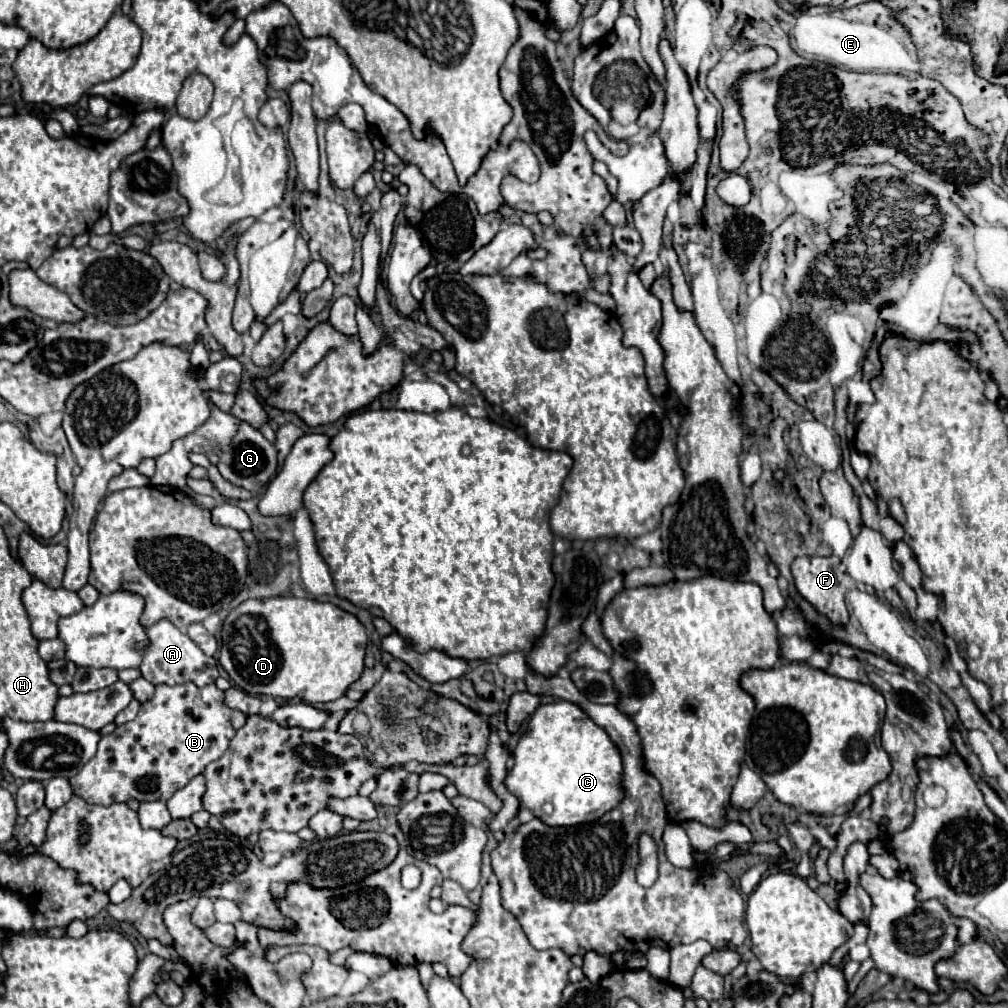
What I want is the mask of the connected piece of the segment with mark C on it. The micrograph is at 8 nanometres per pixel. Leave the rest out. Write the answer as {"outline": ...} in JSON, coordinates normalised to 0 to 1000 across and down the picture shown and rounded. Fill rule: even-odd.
{"outline":[[[558,694],[532,702],[524,716],[524,726],[520,726],[510,744],[510,762],[500,778],[538,815],[546,819],[571,819],[593,813],[617,796],[617,766],[617,748],[601,730],[601,724],[593,722],[573,698]],[[540,796],[550,798],[548,808],[538,806]]]}

